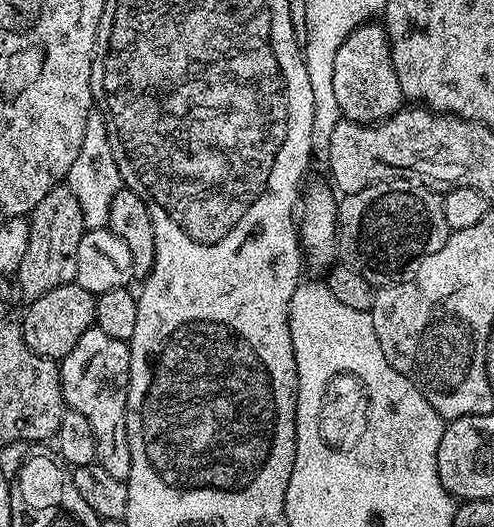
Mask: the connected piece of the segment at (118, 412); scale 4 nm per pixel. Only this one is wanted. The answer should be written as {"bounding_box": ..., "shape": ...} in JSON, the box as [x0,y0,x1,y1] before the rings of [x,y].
{"bounding_box":[59,328,131,481],"shape":[[[92,328],[85,332],[85,336],[81,336],[81,340],[77,340],[77,344],[73,344],[73,352],[69,352],[61,359],[59,368],[59,379],[63,388],[63,401],[68,407],[77,412],[81,412],[81,416],[85,416],[85,420],[89,420],[89,425],[93,427],[93,436],[97,444],[97,452],[95,453],[95,461],[99,463],[101,468],[105,468],[105,472],[109,472],[109,476],[117,476],[117,480],[127,481],[129,476],[129,468],[131,467],[131,457],[129,456],[129,432],[127,431],[127,389],[129,388],[129,360],[131,359],[131,347],[121,340],[113,340],[113,336],[108,336],[105,332],[101,332],[98,328]]]}

